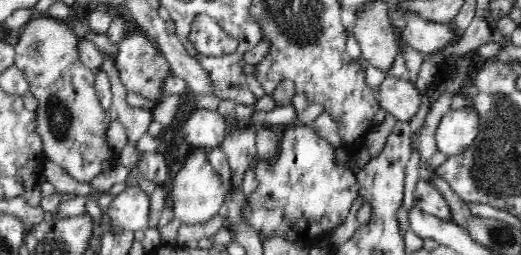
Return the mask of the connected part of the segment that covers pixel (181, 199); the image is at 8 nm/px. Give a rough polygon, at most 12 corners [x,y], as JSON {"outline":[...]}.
{"outline":[[186,156],[170,196],[183,224],[208,222],[228,189],[208,161]]}

